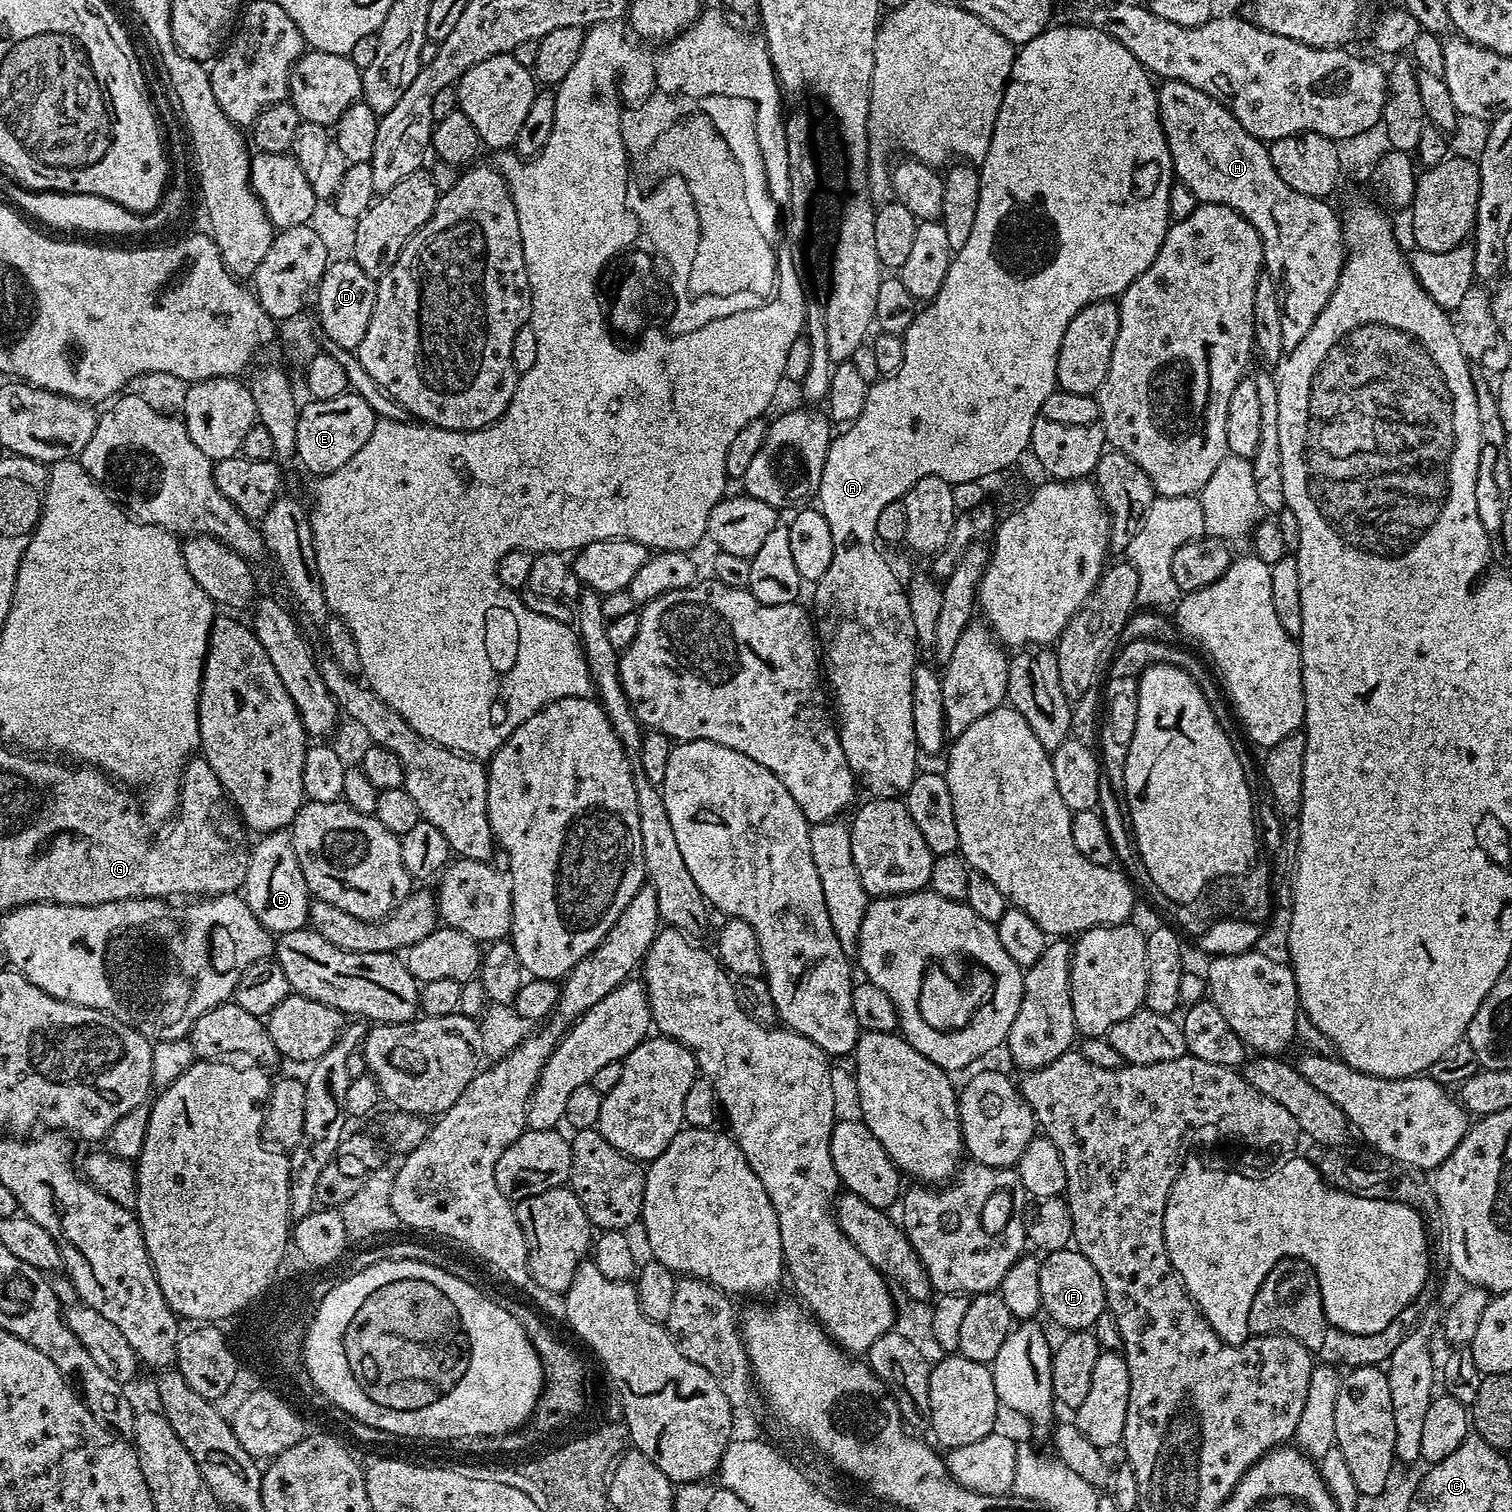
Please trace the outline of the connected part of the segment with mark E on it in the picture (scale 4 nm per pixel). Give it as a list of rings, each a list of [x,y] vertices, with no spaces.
[[[347,391],[338,398],[326,398],[325,400],[309,399],[300,409],[300,417],[298,418],[298,438],[296,439],[295,459],[300,460],[300,464],[308,472],[313,472],[313,477],[329,476],[334,470],[338,470],[338,466],[346,466],[346,462],[350,462],[350,458],[354,458],[354,454],[358,454],[358,450],[362,450],[362,446],[366,446],[366,442],[370,442],[370,434],[374,434],[374,426],[378,419],[374,410],[370,410],[370,406],[366,406],[366,402],[354,391]]]

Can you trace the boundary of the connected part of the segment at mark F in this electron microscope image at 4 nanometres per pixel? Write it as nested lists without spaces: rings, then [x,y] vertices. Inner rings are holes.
[[[1075,1247],[1059,1248],[1057,1252],[1047,1253],[1040,1260],[1038,1286],[1042,1289],[1041,1309],[1063,1330],[1082,1332],[1091,1329],[1105,1312],[1108,1299],[1098,1278],[1098,1270]]]

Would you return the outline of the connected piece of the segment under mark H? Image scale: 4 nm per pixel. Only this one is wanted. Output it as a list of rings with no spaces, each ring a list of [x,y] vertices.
[[[1165,80],[1159,85],[1156,98],[1162,130],[1166,134],[1166,142],[1170,146],[1172,171],[1175,179],[1184,184],[1195,194],[1202,204],[1225,204],[1235,212],[1241,212],[1245,218],[1258,230],[1260,241],[1264,243],[1265,257],[1277,256],[1280,259],[1280,276],[1284,279],[1280,309],[1282,310],[1282,346],[1285,353],[1292,352],[1306,334],[1310,334],[1310,326],[1322,314],[1326,302],[1330,302],[1330,294],[1338,286],[1338,278],[1344,269],[1346,245],[1341,217],[1336,217],[1334,209],[1328,205],[1327,199],[1310,194],[1298,194],[1282,178],[1278,178],[1278,170],[1274,170],[1274,162],[1270,162],[1268,144],[1254,138],[1210,94],[1202,94],[1194,86],[1181,80]]]

